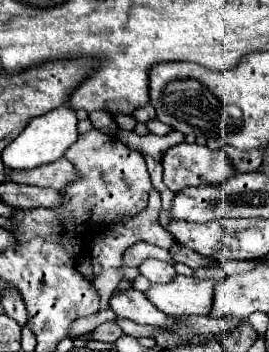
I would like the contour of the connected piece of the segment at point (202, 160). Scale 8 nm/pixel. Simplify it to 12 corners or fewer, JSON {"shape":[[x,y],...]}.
{"shape":[[179,143],[163,155],[163,183],[223,185],[235,175],[223,149]]}

